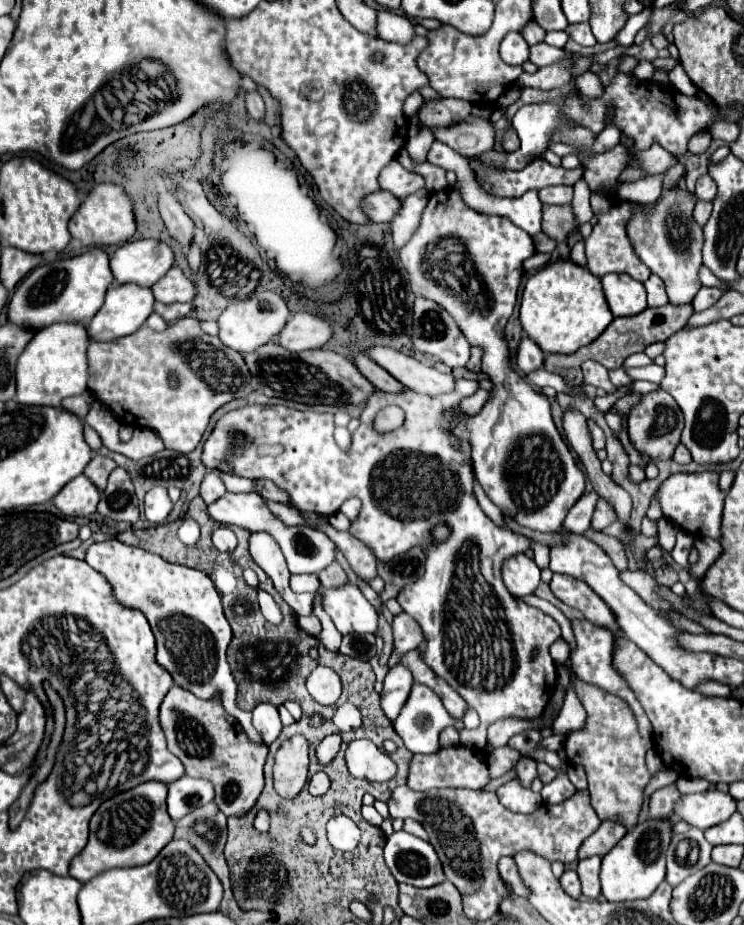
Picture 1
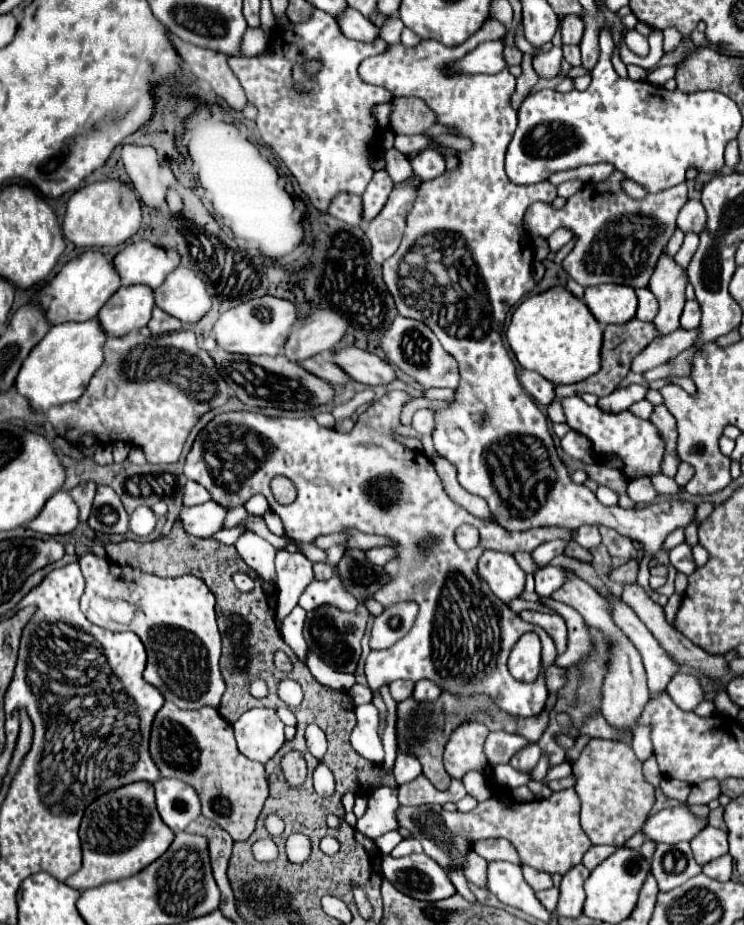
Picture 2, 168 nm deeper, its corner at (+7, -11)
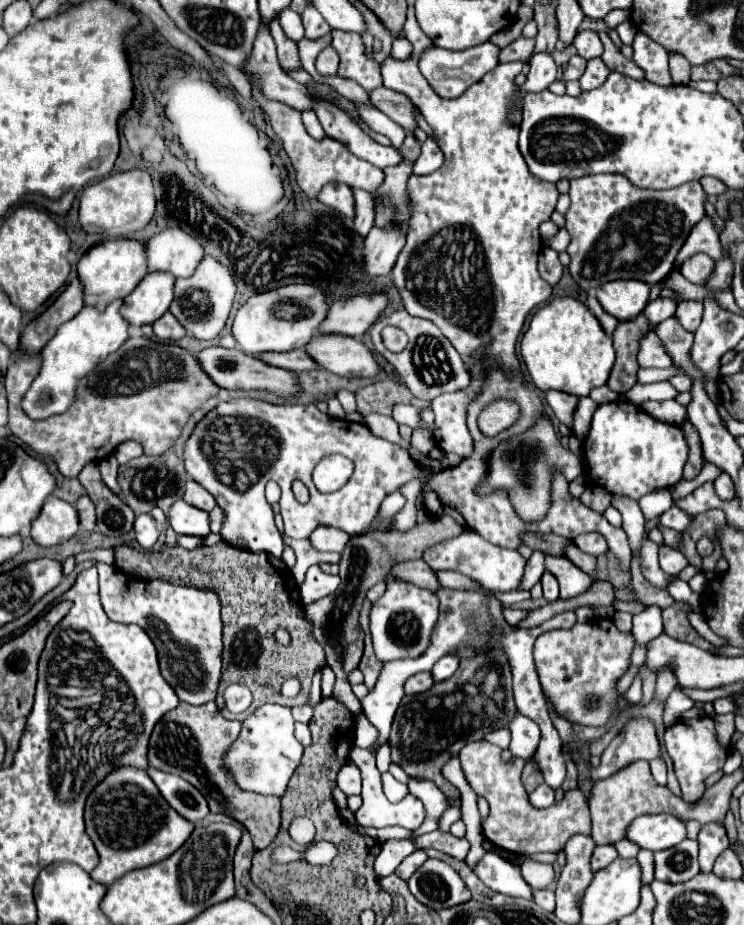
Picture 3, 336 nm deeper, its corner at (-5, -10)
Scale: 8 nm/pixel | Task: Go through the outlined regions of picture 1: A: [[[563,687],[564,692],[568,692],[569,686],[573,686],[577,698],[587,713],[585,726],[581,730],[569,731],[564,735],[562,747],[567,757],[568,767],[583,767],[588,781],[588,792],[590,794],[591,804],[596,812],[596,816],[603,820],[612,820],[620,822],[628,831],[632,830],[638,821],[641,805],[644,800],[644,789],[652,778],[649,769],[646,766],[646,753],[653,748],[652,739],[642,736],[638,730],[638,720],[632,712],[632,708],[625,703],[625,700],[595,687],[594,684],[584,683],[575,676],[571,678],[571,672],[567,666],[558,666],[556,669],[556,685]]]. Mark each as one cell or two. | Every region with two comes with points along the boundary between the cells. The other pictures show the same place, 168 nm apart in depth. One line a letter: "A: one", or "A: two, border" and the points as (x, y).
A: one

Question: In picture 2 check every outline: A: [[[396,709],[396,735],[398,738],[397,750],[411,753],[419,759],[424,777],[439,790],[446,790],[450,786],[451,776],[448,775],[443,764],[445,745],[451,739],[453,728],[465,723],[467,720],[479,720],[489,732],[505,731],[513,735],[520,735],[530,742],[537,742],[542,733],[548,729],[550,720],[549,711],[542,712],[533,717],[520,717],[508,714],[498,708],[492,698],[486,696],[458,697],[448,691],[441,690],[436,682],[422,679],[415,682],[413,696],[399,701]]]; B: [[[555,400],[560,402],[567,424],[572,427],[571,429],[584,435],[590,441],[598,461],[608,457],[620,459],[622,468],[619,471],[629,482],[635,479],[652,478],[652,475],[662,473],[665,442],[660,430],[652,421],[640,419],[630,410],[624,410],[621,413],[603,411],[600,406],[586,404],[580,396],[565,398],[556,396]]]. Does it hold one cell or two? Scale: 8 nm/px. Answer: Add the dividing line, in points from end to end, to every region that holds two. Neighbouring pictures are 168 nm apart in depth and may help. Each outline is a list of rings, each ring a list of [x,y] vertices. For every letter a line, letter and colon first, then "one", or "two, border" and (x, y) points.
A: two, border (442, 690), (434, 700), (418, 701), (412, 698)
B: one

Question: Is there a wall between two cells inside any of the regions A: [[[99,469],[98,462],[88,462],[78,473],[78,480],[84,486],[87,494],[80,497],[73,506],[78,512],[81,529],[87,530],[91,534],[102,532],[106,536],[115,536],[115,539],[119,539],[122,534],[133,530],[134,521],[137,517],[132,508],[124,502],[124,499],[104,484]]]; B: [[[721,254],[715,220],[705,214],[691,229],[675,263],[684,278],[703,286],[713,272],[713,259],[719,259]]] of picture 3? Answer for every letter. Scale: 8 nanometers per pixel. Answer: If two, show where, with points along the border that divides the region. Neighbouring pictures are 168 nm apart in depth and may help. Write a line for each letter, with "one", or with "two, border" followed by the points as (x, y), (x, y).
A: two, border (87, 493), (94, 506), (96, 531)
B: two, border (712, 259), (705, 253), (698, 252), (677, 266)

